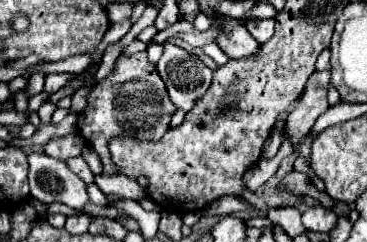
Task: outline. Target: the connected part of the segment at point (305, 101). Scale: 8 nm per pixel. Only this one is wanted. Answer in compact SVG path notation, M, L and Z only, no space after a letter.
M313 72L307 80L305 92L299 98L299 106L287 118L287 134L289 142L297 146L313 128L315 120L329 108L327 104L327 86L329 86L329 72Z

